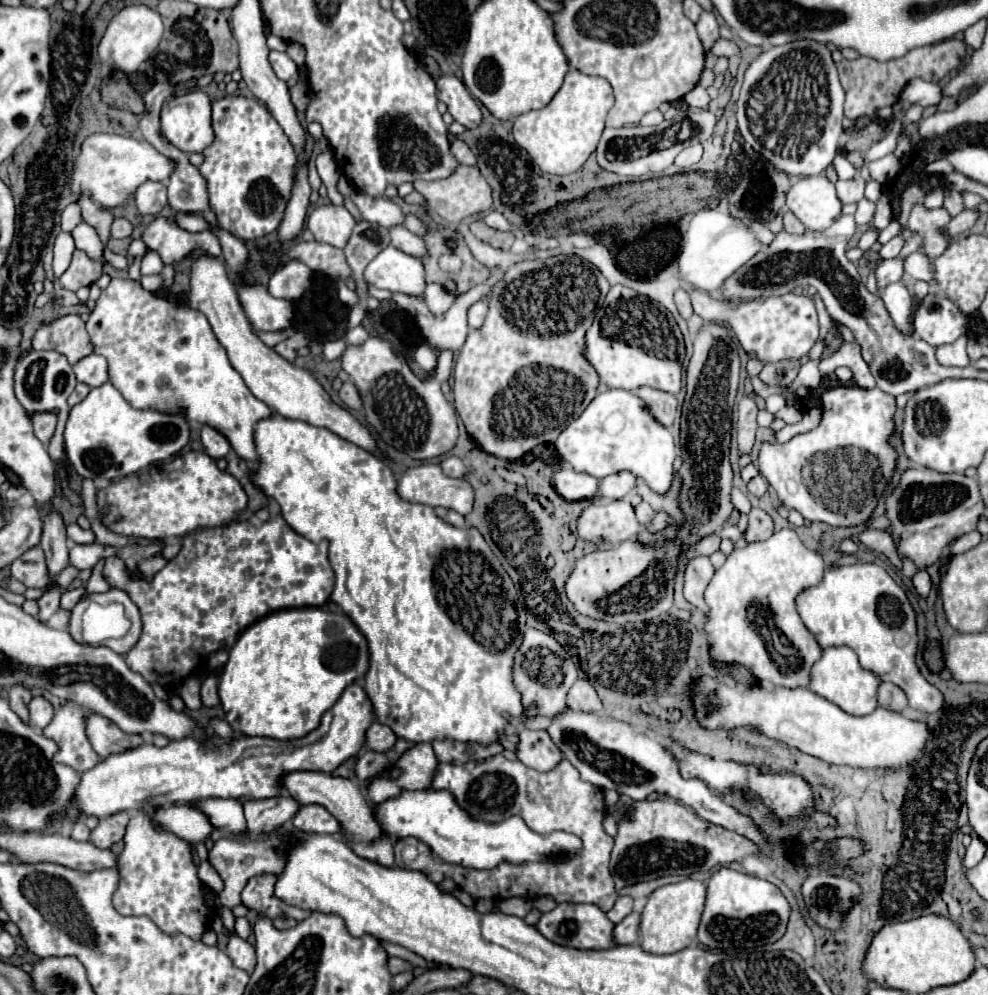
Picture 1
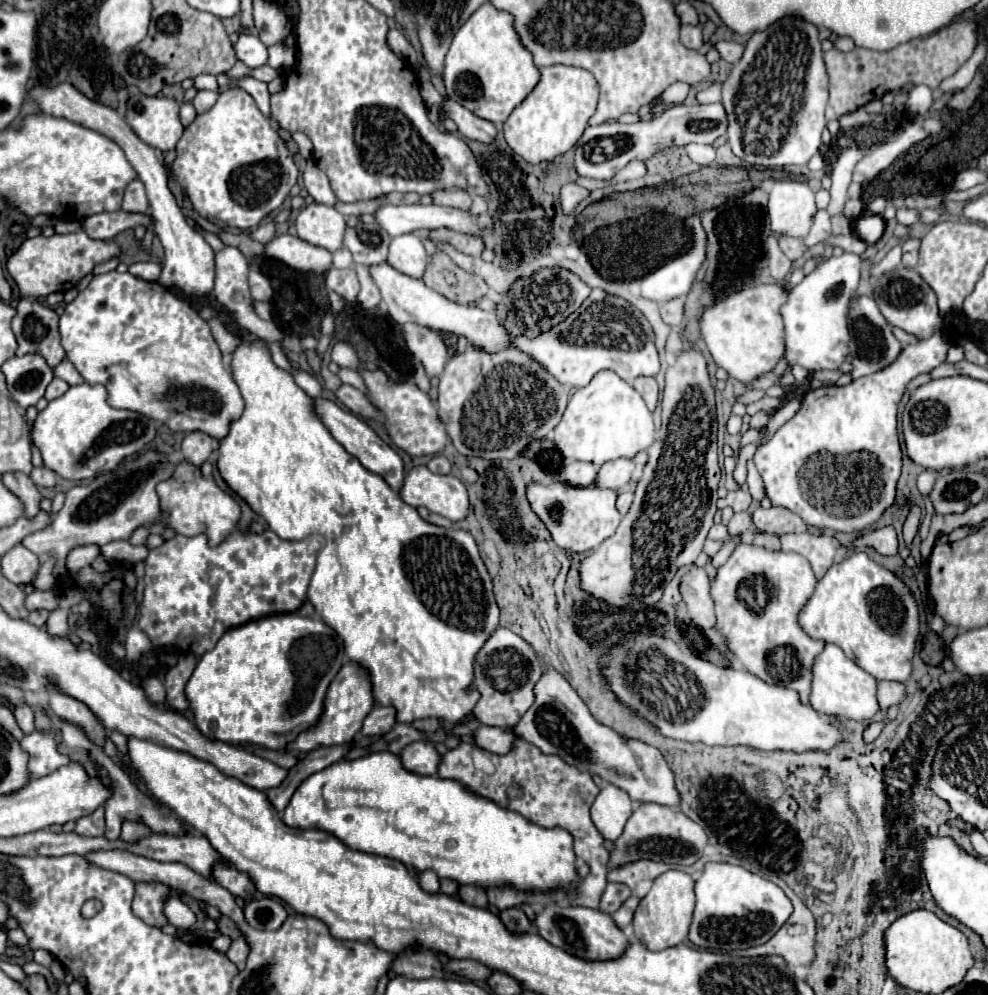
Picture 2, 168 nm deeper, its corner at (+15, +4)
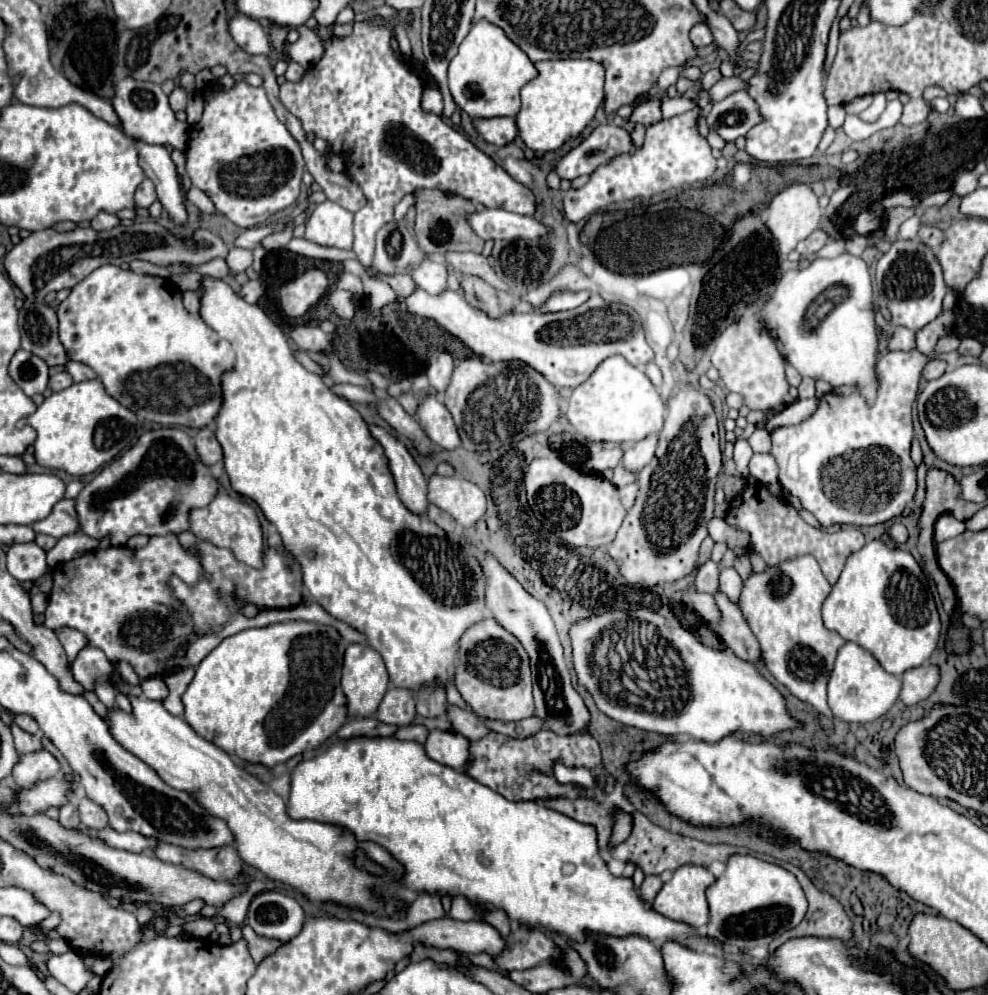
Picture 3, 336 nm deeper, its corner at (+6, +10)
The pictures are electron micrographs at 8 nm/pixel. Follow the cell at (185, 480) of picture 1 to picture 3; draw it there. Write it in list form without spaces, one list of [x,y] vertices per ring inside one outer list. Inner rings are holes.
[[[217,492],[217,496],[213,498],[213,502],[205,508],[193,508],[189,512],[189,524],[191,524],[191,532],[201,538],[207,540],[219,548],[229,548],[233,550],[233,554],[237,556],[237,560],[245,562],[247,566],[253,568],[261,568],[261,556],[263,556],[263,534],[261,534],[261,524],[257,518],[257,512],[243,500],[229,496],[227,492]]]

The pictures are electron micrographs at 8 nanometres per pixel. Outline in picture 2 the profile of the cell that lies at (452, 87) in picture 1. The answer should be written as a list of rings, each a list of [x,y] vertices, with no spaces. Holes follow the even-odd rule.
[[[448,98],[442,108],[444,108],[444,112],[456,122],[458,132],[460,132],[464,138],[476,140],[476,142],[484,142],[484,144],[490,144],[490,142],[496,138],[498,130],[496,130],[496,126],[494,126],[492,122],[474,116],[472,112],[468,112],[466,108],[462,108],[462,106],[456,104],[454,100]]]

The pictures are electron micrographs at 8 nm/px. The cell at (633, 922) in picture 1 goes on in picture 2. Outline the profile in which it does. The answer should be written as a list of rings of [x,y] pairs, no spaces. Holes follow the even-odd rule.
[[[630,896],[630,898],[616,910],[614,922],[616,922],[618,928],[624,928],[624,926],[628,926],[628,924],[632,922],[632,916],[634,916],[634,910],[636,910],[638,902],[640,902],[638,896]]]

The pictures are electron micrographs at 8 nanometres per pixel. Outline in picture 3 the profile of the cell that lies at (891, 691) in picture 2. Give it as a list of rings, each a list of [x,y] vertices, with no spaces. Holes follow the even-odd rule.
[[[923,664],[919,668],[911,668],[907,672],[903,672],[901,676],[901,702],[905,706],[913,706],[919,704],[921,700],[925,700],[937,686],[939,682],[939,668],[931,666],[931,664]]]

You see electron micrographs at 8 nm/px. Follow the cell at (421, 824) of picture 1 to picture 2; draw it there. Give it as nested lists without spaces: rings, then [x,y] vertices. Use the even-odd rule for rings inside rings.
[[[372,752],[368,756],[356,758],[356,760],[340,760],[334,762],[332,766],[308,776],[292,794],[284,814],[282,814],[284,824],[288,824],[290,828],[324,828],[326,832],[336,832],[336,836],[340,836],[340,840],[344,840],[344,844],[352,844],[352,848],[360,848],[362,852],[370,852],[370,854],[378,854],[378,856],[388,856],[388,858],[396,858],[400,860],[404,866],[414,868],[416,872],[424,872],[424,870],[434,870],[438,874],[438,878],[448,878],[454,880],[458,884],[474,884],[480,888],[490,888],[490,886],[498,886],[498,888],[516,888],[516,890],[524,890],[524,892],[548,892],[548,890],[556,890],[560,886],[564,886],[566,890],[572,890],[578,882],[578,870],[576,870],[576,856],[574,856],[574,838],[568,830],[564,828],[542,828],[530,820],[526,820],[524,816],[520,816],[518,812],[500,808],[498,804],[494,804],[492,800],[478,796],[474,792],[470,792],[464,784],[456,782],[456,780],[442,780],[438,776],[420,776],[414,772],[408,772],[402,762],[400,756],[392,754],[392,752]]]

